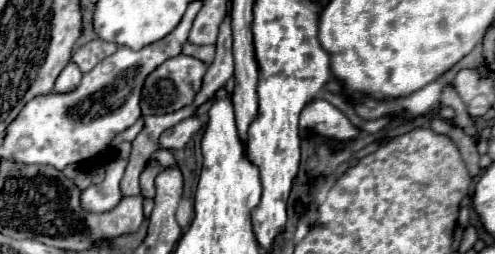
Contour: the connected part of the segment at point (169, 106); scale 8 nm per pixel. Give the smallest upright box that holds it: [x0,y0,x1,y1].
[142,54,208,114]

